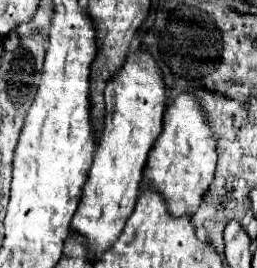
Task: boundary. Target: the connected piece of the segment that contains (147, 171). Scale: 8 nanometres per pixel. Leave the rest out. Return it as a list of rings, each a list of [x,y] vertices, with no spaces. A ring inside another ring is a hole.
[[[180,93],[164,113],[164,127],[156,139],[148,163],[144,167],[144,183],[158,191],[166,201],[172,217],[194,215],[202,203],[206,189],[214,179],[216,167],[216,141],[204,119],[204,109],[194,93]]]

